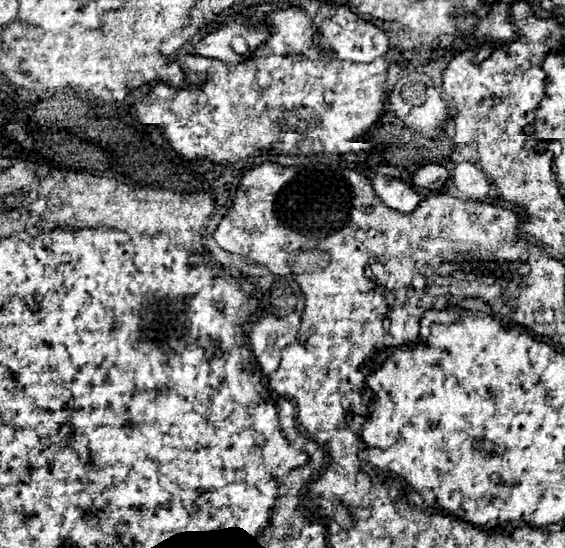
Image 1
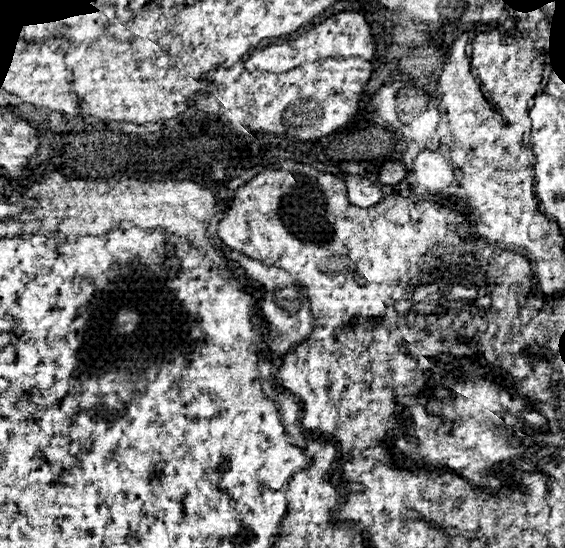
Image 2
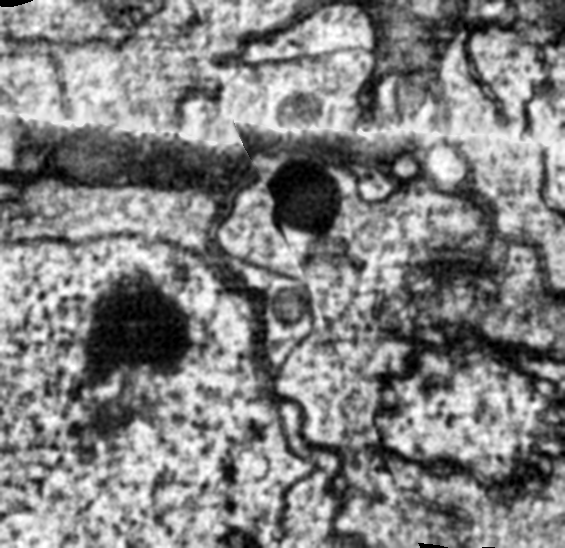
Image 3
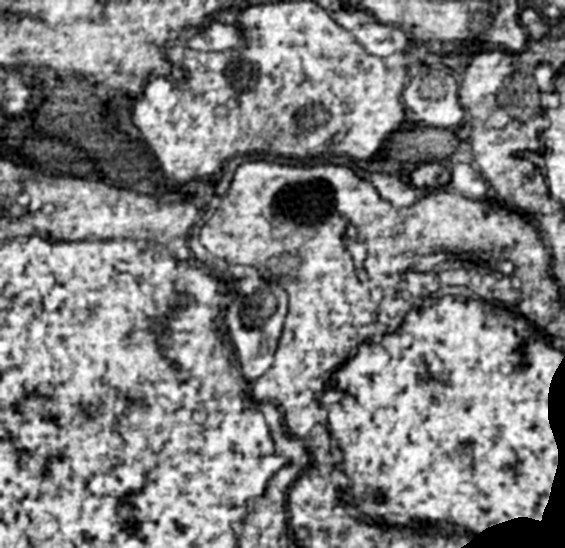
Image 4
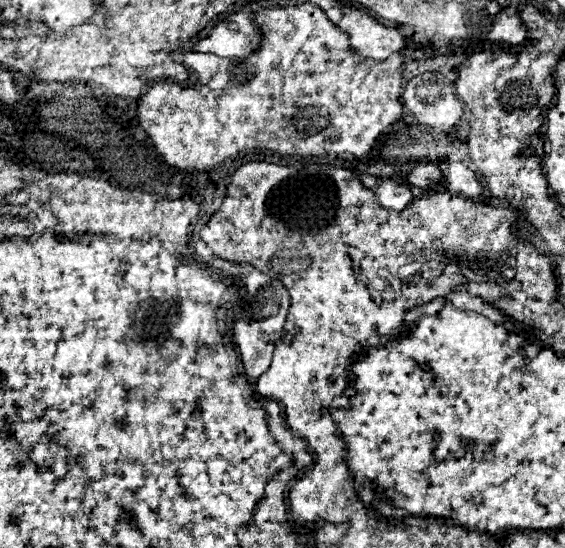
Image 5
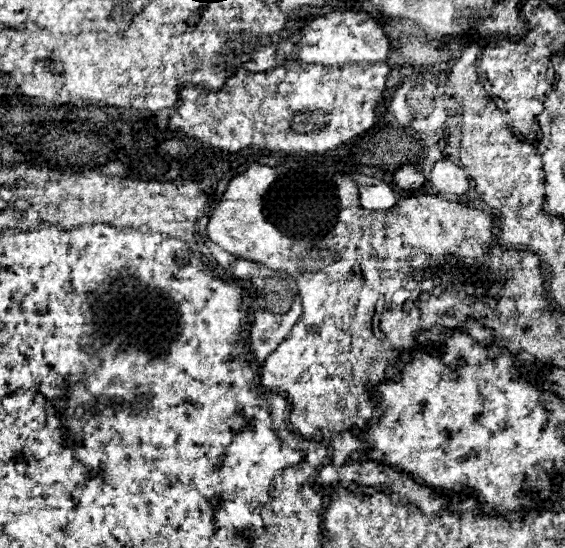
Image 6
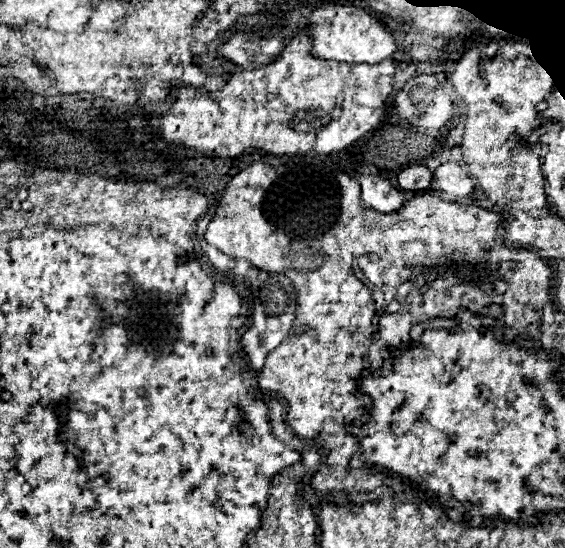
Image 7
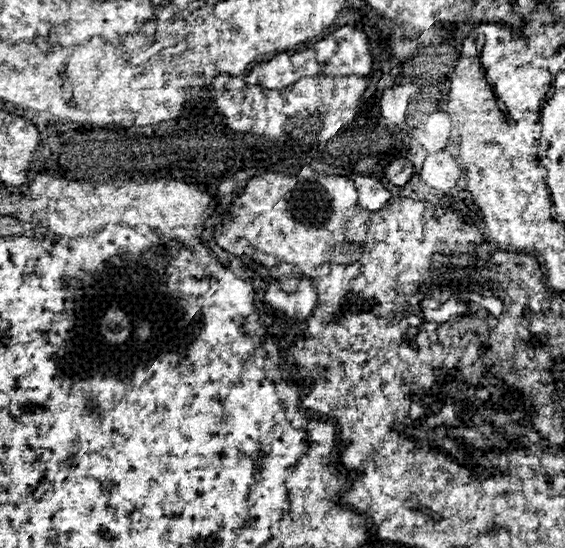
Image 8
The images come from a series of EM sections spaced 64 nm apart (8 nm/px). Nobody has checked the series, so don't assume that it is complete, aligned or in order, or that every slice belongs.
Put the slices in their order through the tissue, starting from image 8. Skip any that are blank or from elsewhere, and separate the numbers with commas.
8, 2, 3, 6, 7, 1, 5, 4

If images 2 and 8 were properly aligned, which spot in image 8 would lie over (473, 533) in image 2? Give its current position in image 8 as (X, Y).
(472, 520)

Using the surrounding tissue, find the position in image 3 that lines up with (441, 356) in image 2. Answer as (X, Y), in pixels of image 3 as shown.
(449, 352)

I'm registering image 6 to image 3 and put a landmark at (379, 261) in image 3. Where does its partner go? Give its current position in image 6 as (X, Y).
(377, 271)

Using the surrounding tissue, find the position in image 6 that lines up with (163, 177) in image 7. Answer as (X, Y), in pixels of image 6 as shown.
(163, 177)

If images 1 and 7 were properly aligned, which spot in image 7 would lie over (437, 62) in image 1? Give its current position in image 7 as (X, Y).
(449, 62)

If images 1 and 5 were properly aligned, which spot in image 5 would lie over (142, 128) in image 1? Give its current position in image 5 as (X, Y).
(130, 128)

